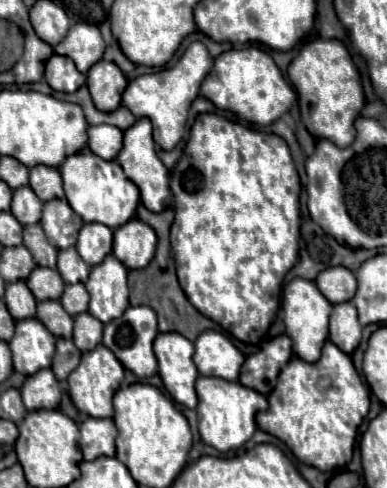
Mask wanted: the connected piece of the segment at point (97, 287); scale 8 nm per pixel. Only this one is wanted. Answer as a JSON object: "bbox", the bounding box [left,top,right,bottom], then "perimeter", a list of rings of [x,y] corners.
{"bbox":[85,253,129,323],"perimeter":[[[111,253],[95,267],[91,267],[85,283],[89,293],[89,313],[101,323],[109,323],[129,307],[127,269]]]}

